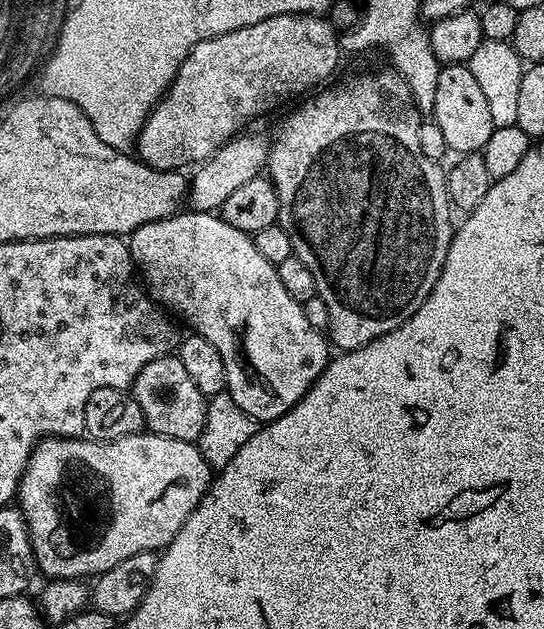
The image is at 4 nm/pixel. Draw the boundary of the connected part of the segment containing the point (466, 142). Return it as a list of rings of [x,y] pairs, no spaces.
[[[466,64],[441,65],[430,118],[438,124],[438,128],[442,128],[442,137],[446,139],[449,151],[457,150],[455,153],[460,156],[483,151],[486,140],[490,140],[490,132],[496,129],[494,120],[490,120],[486,95],[474,81],[474,72],[470,72]]]

